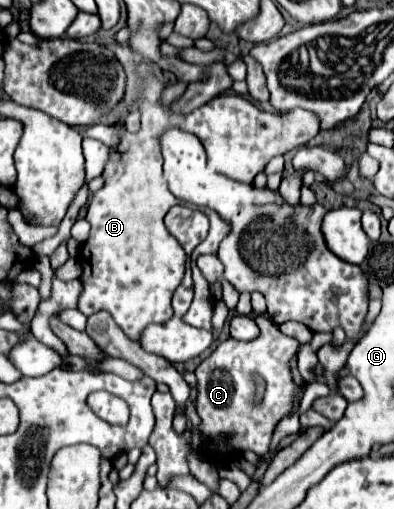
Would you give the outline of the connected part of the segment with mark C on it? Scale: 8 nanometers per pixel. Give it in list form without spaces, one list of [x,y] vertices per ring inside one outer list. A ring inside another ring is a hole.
[[[256,316],[260,338],[252,342],[224,340],[216,346],[216,350],[196,368],[196,404],[198,416],[202,424],[194,426],[206,438],[204,456],[214,464],[232,462],[238,452],[252,450],[258,456],[264,456],[274,426],[294,410],[294,398],[302,392],[302,388],[292,378],[290,360],[298,350],[298,340],[284,336],[278,326],[268,320],[268,316]],[[256,376],[264,380],[264,398],[254,404],[256,394]],[[226,434],[226,438],[220,438]],[[220,458],[220,462],[218,462]]]

